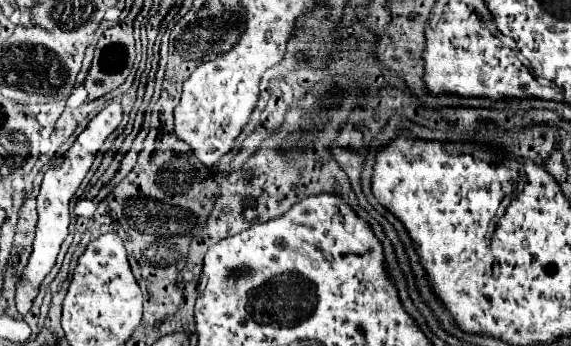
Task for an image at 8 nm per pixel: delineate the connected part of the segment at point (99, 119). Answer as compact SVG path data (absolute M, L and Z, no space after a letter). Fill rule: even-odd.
M110 103L108 107L104 107L100 113L96 113L90 123L86 125L86 129L76 137L74 145L60 155L54 165L44 173L42 179L42 187L36 199L36 211L38 211L38 225L36 225L36 239L32 245L32 253L30 253L30 261L22 271L20 281L16 283L16 309L20 315L26 315L32 309L32 303L38 295L38 287L44 281L44 277L50 273L50 269L56 263L56 255L60 251L62 241L68 235L68 223L70 223L70 213L68 213L68 203L72 199L72 195L76 193L78 185L82 183L82 179L86 177L94 155L100 151L102 143L106 141L106 137L120 125L122 121L122 107L120 103Z

